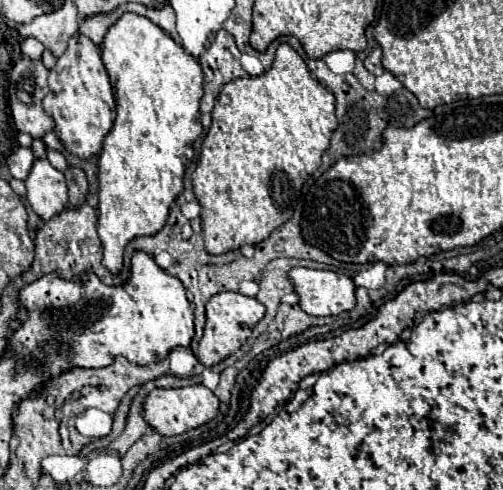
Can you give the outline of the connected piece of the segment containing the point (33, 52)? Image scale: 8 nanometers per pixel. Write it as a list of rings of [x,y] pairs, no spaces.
[[[30,38],[30,40],[24,40],[22,42],[22,52],[28,56],[28,58],[40,58],[42,52],[44,52],[44,44],[36,38]]]

